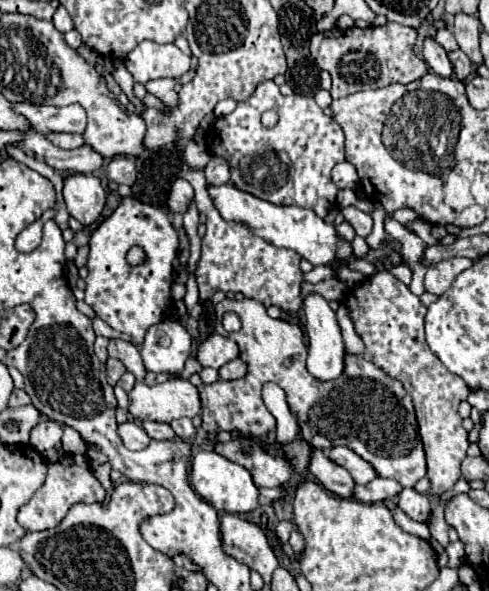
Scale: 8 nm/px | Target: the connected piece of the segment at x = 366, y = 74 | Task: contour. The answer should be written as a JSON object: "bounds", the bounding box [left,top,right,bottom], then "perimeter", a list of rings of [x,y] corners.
{"bounds":[310,22,428,98],"perimeter":[[[394,22],[370,28],[332,28],[312,36],[310,52],[316,64],[328,70],[332,76],[332,98],[342,98],[362,90],[384,88],[394,82],[410,84],[414,80],[420,80],[428,72],[428,66],[414,54],[416,36],[418,34],[414,28]]]}

